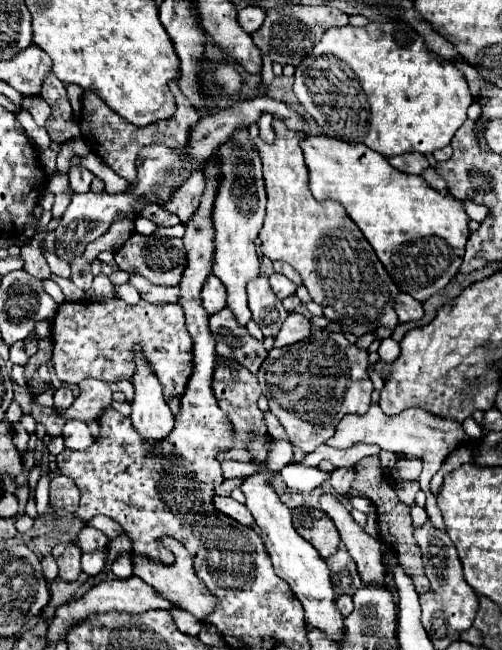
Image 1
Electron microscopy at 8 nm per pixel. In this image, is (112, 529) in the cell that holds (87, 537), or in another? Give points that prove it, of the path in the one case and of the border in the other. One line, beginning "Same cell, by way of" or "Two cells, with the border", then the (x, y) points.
Two cells, with the border (88, 523), (90, 526), (93, 526), (94, 528), (101, 530), (110, 540)

